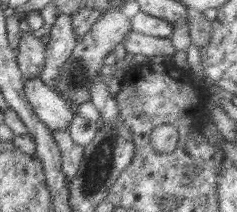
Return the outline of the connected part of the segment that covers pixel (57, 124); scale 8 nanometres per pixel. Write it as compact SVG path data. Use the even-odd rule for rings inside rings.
M24 77L23 84L26 99L36 117L52 130L68 130L76 115L65 99L46 85L40 77Z

